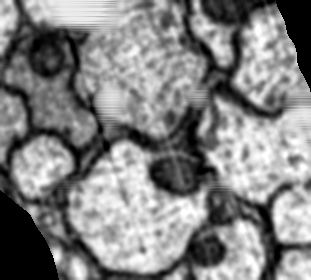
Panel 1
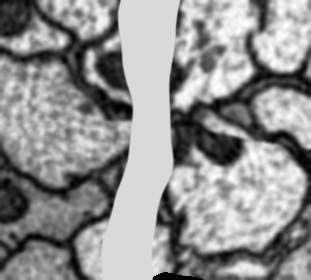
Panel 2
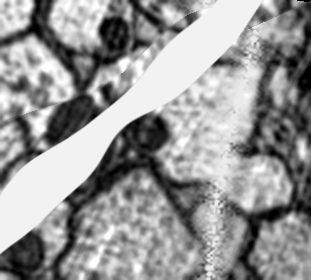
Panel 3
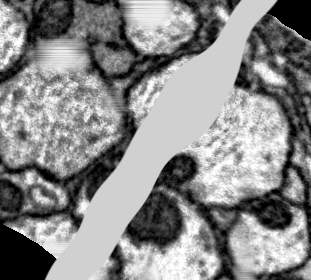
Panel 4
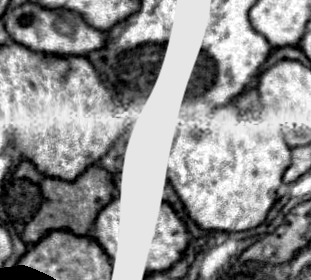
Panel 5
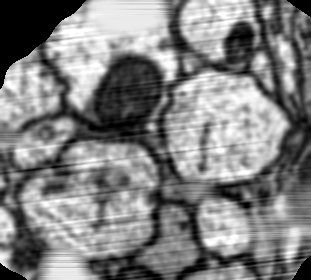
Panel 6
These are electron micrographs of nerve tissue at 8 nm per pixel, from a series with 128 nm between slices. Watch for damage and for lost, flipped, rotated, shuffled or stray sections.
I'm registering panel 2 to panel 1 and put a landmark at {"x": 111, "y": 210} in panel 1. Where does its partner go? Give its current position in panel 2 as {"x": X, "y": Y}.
{"x": 224, "y": 217}

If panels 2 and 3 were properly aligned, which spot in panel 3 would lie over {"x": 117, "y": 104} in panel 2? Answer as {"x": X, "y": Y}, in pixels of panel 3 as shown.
{"x": 123, "y": 153}

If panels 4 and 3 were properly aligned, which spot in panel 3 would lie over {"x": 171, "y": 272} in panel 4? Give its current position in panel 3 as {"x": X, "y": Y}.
{"x": 10, "y": 83}

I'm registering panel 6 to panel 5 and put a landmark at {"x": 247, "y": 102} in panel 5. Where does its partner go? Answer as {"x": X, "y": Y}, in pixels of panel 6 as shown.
{"x": 192, "y": 61}

